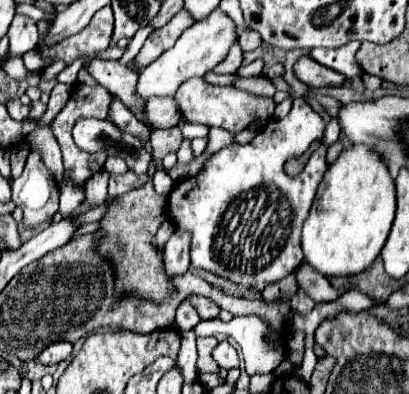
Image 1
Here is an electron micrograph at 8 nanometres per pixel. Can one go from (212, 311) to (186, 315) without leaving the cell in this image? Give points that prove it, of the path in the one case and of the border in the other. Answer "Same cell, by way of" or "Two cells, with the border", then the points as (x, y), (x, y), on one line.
Two cells, with the border (186, 300), (189, 300), (191, 302), (191, 305), (193, 305), (193, 307), (195, 307), (195, 309), (198, 311), (200, 319)

